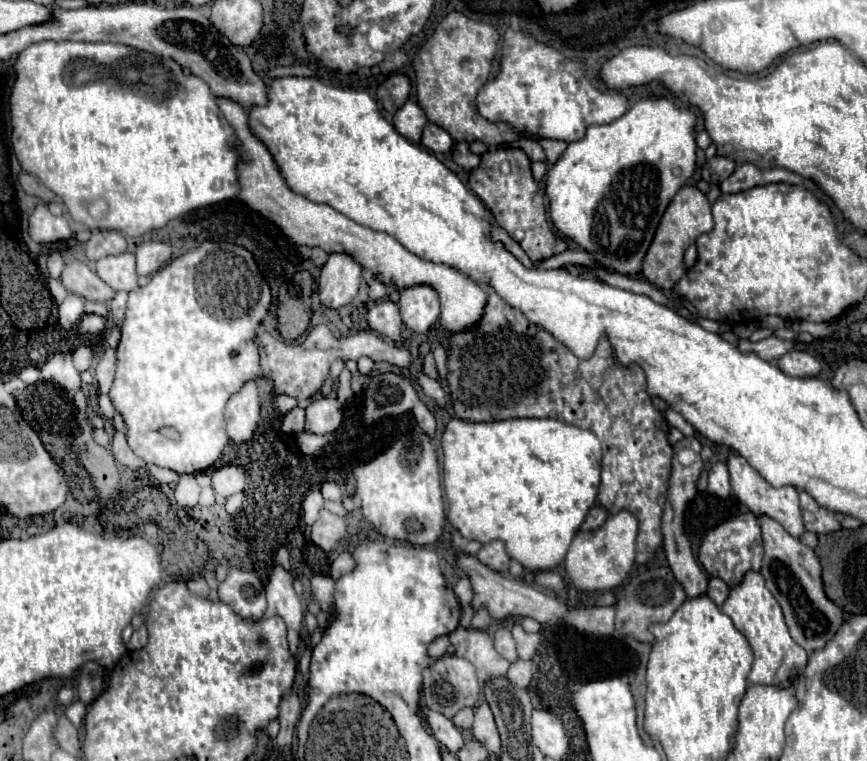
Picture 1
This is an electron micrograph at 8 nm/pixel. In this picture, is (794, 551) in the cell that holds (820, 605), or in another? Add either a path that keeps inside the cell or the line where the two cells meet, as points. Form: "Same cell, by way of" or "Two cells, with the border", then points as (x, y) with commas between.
Same cell, by way of (800, 573)

